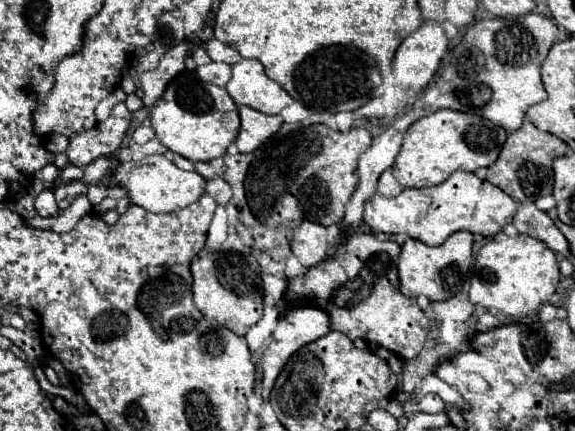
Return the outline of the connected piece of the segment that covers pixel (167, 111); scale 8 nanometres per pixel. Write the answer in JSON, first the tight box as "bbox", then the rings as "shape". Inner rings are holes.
{"bbox":[151,68,239,162],"shape":[[[185,68],[183,72],[179,72],[179,76],[171,76],[163,96],[153,104],[151,128],[155,132],[155,138],[171,152],[185,156],[191,162],[209,162],[211,158],[223,156],[225,148],[235,140],[237,130],[239,130],[239,114],[237,114],[235,102],[229,98],[229,94],[225,92],[223,86],[199,80],[199,74],[195,70]]]}

